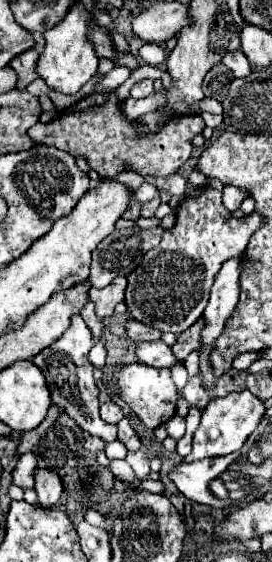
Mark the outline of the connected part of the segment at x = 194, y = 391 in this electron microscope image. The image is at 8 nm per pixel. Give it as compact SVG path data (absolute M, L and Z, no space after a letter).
M193 376L193 378L191 378L191 384L187 382L187 386L183 388L183 396L187 398L189 404L195 404L197 408L203 410L203 406L205 406L213 396L217 396L217 392L215 392L215 390L203 390L203 388L201 388L201 378L199 378L199 376Z

